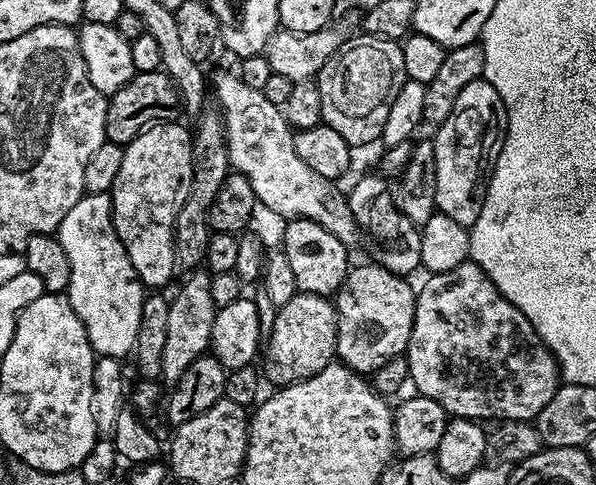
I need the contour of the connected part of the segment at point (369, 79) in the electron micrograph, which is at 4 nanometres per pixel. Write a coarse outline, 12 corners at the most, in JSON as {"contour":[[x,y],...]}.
{"contour":[[352,38],[319,70],[323,123],[378,144],[407,80],[396,40]]}

